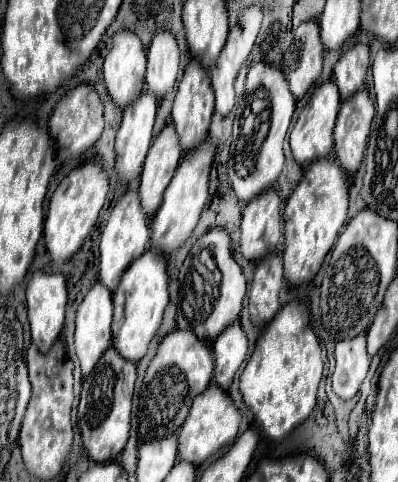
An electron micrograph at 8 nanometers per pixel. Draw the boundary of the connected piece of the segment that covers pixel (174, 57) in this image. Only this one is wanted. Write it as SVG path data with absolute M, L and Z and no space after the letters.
M162 29L154 35L148 47L148 67L146 67L146 85L158 99L172 91L178 75L180 53L174 35L168 29Z

